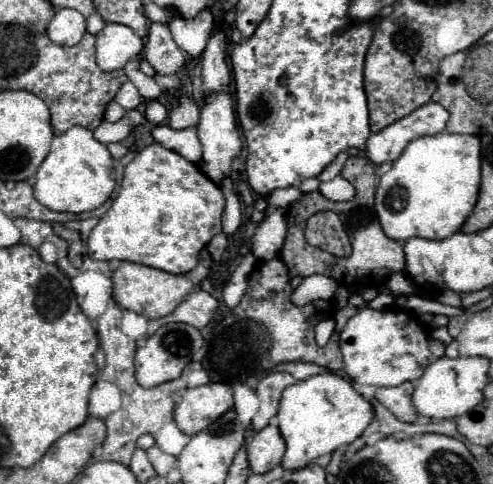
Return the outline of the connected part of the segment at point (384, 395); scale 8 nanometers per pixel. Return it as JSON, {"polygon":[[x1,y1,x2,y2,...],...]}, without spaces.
{"polygon":[[405,382,393,388,377,388,375,398,387,408,391,410,401,422,413,422,417,412,411,404,411,394,413,394,413,384]]}

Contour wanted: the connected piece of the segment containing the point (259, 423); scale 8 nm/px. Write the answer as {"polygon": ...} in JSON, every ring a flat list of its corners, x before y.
{"polygon":[[273,372,257,384,255,392,257,392,261,406,259,406,259,412,253,416,253,422,251,422,251,428,255,432,265,428,269,424,269,418,273,418,277,414,281,392,291,384,295,384,295,378,287,372]]}

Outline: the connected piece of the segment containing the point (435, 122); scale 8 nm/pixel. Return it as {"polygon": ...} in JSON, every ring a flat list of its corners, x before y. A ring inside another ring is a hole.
{"polygon":[[427,102,419,106,417,110,413,110,409,116,369,136,367,158,375,164,393,162,399,158,399,154,411,140,419,136,443,132,447,120,449,120,449,112,441,104]]}

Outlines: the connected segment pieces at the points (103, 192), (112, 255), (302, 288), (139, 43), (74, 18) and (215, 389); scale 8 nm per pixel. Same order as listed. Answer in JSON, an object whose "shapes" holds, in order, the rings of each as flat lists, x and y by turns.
{"shapes":[[[81,126,69,128,51,142,51,150,35,174,35,198,55,212,91,212,99,208,115,190,113,158,105,144,93,138,93,132]],[[161,144,145,146,125,168,121,190,113,200,107,214,91,230,87,240,89,256,95,260,127,260,169,274,185,274,197,266,199,252,209,244,209,240,221,232,221,214,225,208,225,198,221,188,209,180,201,168,187,162,181,154,163,148]],[[307,276,293,292,293,304,305,306,313,300,329,300,337,290,337,282,329,276]],[[105,24,97,34,97,66,103,72,121,70,143,52,143,40,123,24]],[[59,8,47,26,47,34,55,44,75,46,85,34,85,18,73,8]],[[209,382,205,386,187,388,175,406,175,422,187,436,205,430,221,414,233,408,233,390,229,384]]]}

